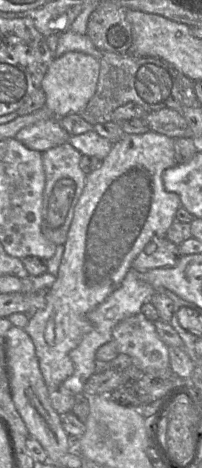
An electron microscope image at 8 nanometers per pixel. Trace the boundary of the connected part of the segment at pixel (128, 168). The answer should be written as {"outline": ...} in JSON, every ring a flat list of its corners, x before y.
{"outline":[[150,130,144,134,126,134,113,144,100,166,86,175,84,189,75,206,68,230,56,280,47,295,46,306,29,314,29,322,24,328,34,343,40,371,48,389,57,388,73,374,74,365,69,353,93,328,87,314,121,285,133,260,149,242,166,238,167,230,182,205,176,193,165,190,162,174,176,164,174,139]]}

